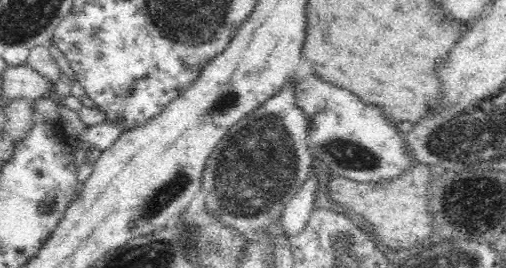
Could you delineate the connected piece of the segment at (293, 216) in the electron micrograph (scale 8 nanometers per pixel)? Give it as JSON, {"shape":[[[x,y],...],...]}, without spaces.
{"shape":[[[310,174],[293,199],[284,207],[279,224],[281,224],[287,238],[296,236],[306,228],[314,210],[316,190],[318,190],[318,176]]]}

